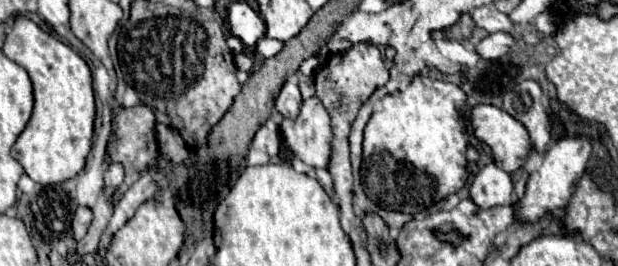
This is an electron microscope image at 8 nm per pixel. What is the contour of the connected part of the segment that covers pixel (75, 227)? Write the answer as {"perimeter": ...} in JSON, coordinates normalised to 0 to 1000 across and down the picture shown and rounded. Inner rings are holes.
{"perimeter":[[[128,778],[128,786],[121,793],[121,808],[118,808],[118,838],[115,838],[115,876],[118,876],[118,891],[121,891],[125,906],[134,898],[134,883],[141,876],[147,823],[150,823],[147,786],[141,786],[141,778]]]}

